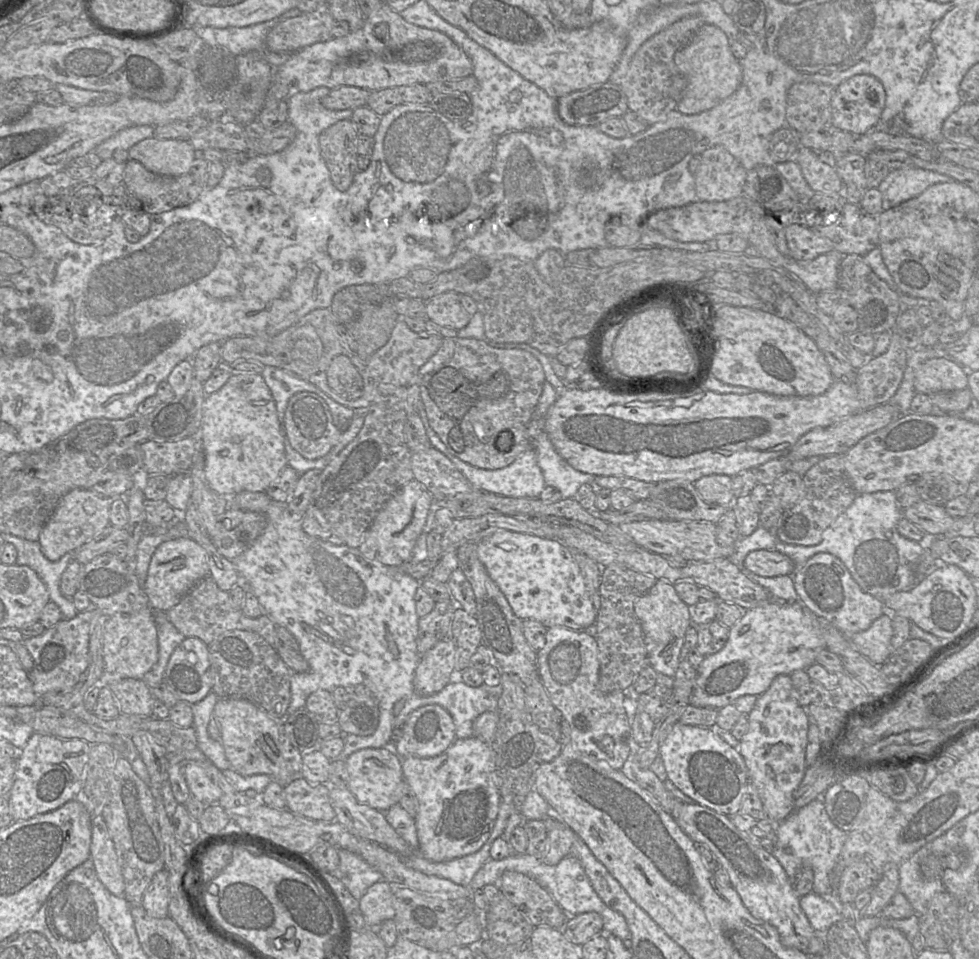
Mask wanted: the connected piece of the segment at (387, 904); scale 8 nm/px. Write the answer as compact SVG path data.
M381 880L370 886L359 899L359 908L365 922L372 927L393 919L395 910L391 885Z

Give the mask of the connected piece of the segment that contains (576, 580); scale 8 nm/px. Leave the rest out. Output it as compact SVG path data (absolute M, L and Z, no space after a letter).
M498 531L477 543L479 560L522 620L536 620L547 628L559 626L591 632L597 617L589 591L572 550L555 539Z

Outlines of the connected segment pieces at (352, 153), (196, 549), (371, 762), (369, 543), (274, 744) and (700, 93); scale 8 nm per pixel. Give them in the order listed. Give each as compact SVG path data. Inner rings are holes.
M351 119L340 120L319 136L320 154L334 187L347 191L360 172L357 165L359 132Z
M189 537L163 542L155 550L148 569L143 590L152 609L166 613L201 579L209 576L206 551Z
M391 747L362 749L352 753L345 761L348 772L346 788L360 803L382 812L399 804L404 783L402 759Z
M417 480L402 486L381 508L364 534L358 549L367 559L384 565L399 566L409 562L416 540L423 530L432 507L433 497Z
M219 698L213 716L220 728L220 742L231 769L243 776L266 774L273 781L285 785L300 775L295 775L284 758L282 725L253 702L241 698Z
M704 24L691 42L675 54L674 62L687 80L677 111L685 115L699 114L715 107L738 89L742 81L741 61L732 54L730 44L720 28Z

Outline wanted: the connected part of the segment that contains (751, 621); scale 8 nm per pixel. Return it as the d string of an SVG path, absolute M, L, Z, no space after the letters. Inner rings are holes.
M773 599L766 604L748 609L745 615L730 627L729 638L724 647L715 654L706 656L697 668L697 677L691 693L690 704L695 707L720 709L744 695L759 697L779 675L806 669L814 663L817 654L825 648L821 632L824 618L810 611L802 602L781 602Z

